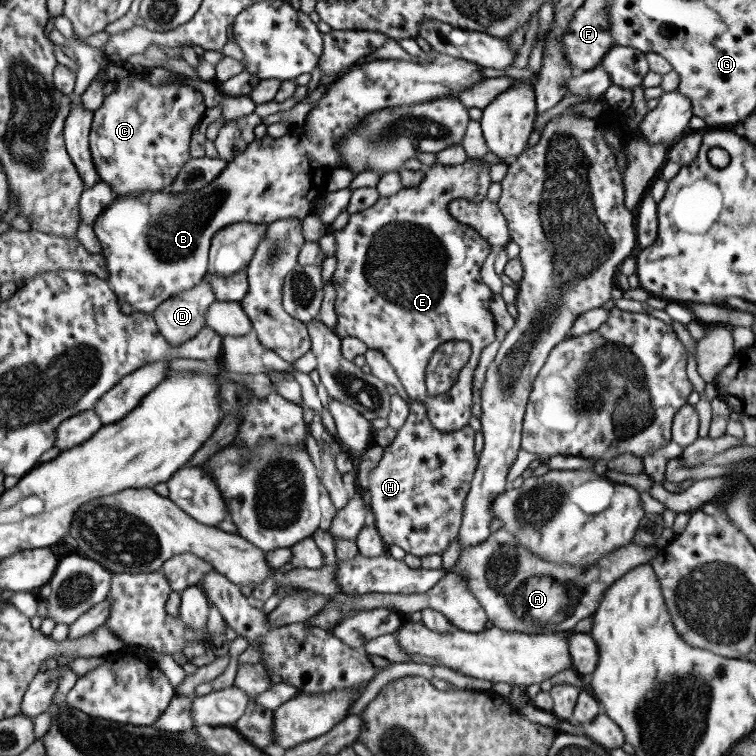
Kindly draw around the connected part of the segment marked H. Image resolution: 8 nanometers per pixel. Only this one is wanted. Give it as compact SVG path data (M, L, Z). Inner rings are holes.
M410 399L408 408L408 416L405 417L403 425L396 431L395 438L383 450L383 456L381 456L377 466L369 471L367 489L361 490L364 490L366 504L369 505L369 509L375 516L375 527L377 527L377 531L379 531L379 535L381 535L382 541L386 546L394 544L405 551L405 554L411 554L419 558L431 554L441 555L449 546L449 542L457 536L459 525L461 524L461 513L463 512L463 499L465 499L469 491L470 480L478 462L478 457L475 456L474 450L474 431L467 425L451 433L438 432L428 420L425 405L421 401Z

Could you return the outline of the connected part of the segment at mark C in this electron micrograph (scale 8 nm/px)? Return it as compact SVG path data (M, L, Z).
M146 71L133 72L130 76L125 78L125 80L116 81L116 88L103 98L103 102L99 105L97 110L93 112L93 119L91 120L92 128L88 134L88 146L89 152L91 154L91 160L93 162L93 168L97 172L100 180L111 187L111 191L115 192L116 196L119 195L129 195L142 193L143 191L149 191L150 193L157 190L163 190L169 185L169 182L177 176L179 169L183 166L184 162L190 159L189 154L189 141L191 138L191 133L193 132L194 126L197 125L205 117L205 104L203 102L203 95L199 90L195 90L192 87L187 86L180 82L171 82L169 84L160 86L150 86L146 80L144 80L144 75Z

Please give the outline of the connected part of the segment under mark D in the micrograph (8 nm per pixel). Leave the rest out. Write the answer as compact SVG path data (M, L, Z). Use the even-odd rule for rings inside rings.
M200 280L188 291L163 301L151 316L163 339L171 345L179 345L205 327L205 311L215 301L209 281Z

